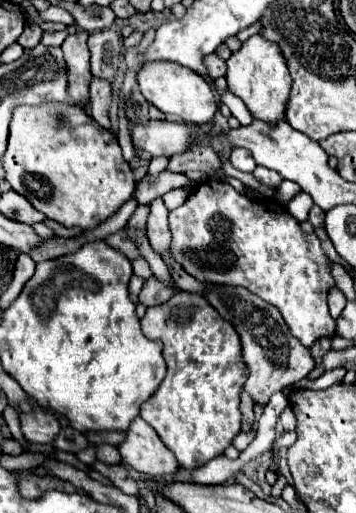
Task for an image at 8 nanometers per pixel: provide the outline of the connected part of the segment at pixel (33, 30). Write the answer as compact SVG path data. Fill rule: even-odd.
M27 22L23 34L19 36L17 42L19 42L23 48L35 48L35 46L41 42L41 36L43 36L41 26L35 24L35 22Z

